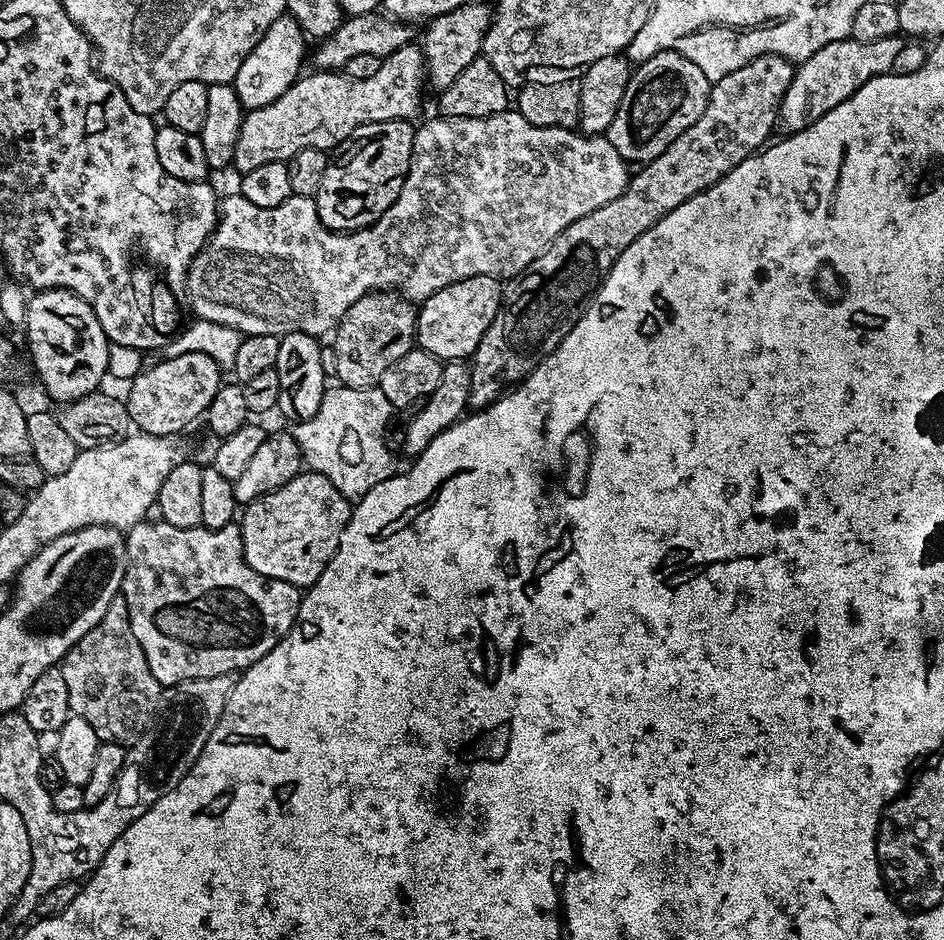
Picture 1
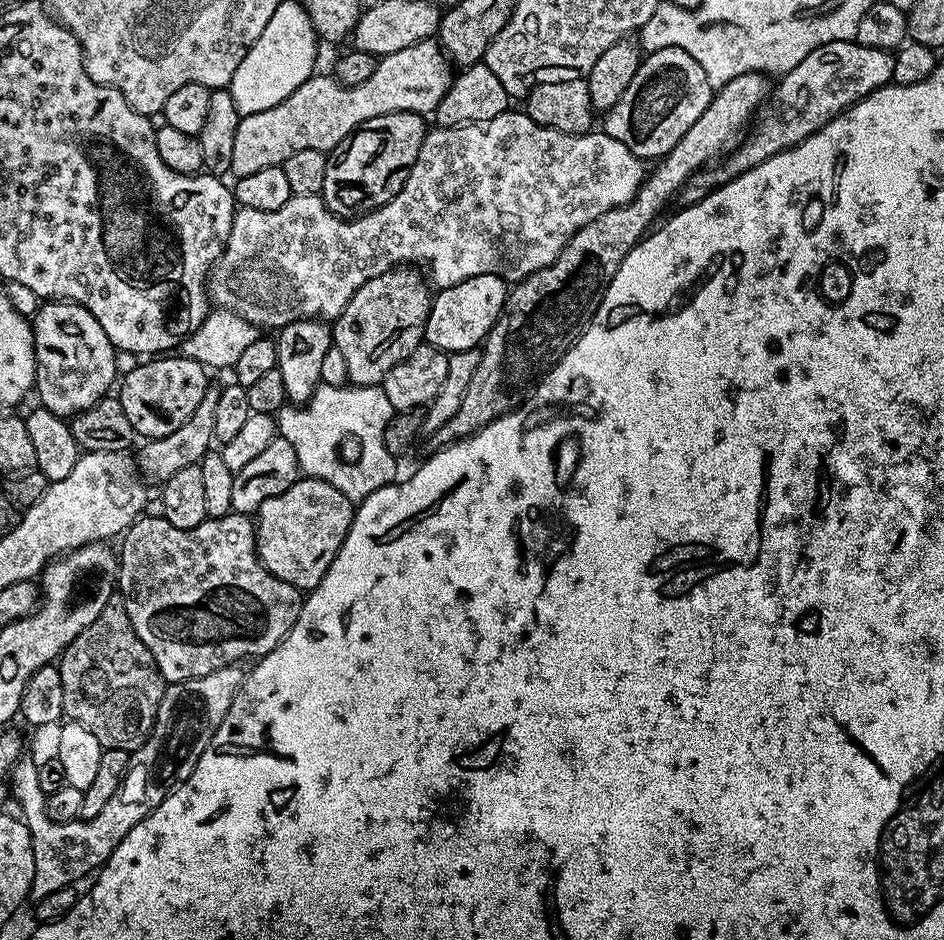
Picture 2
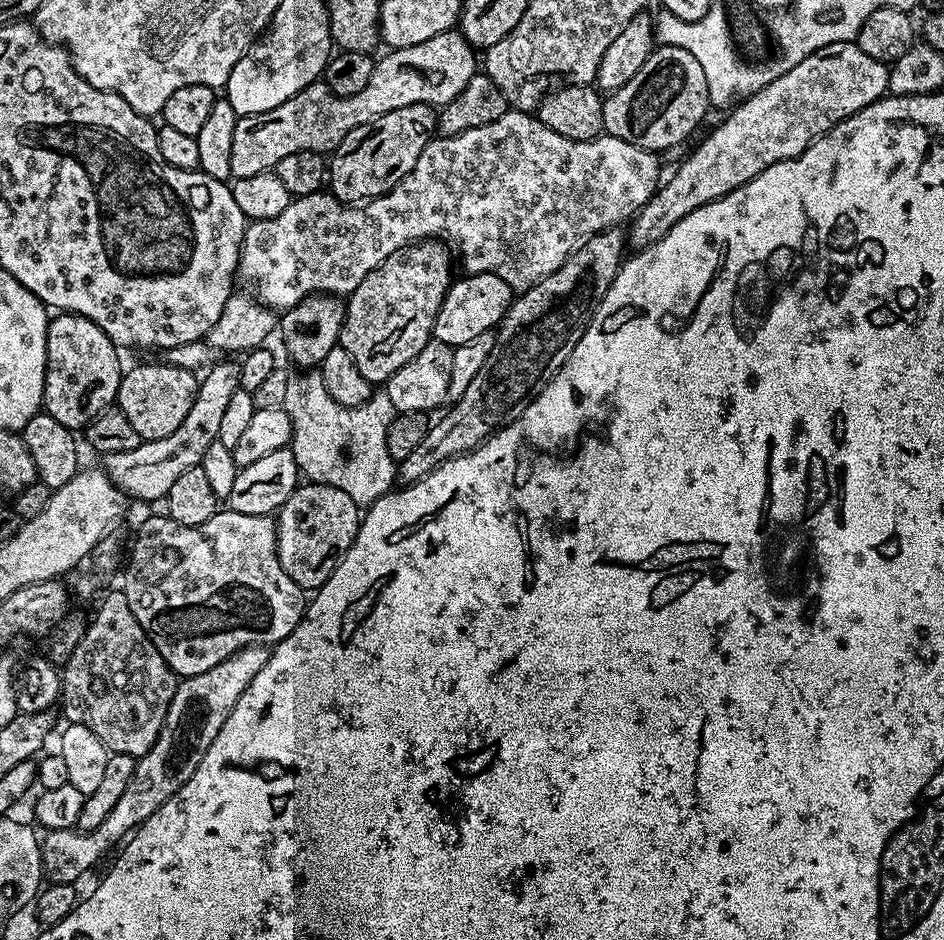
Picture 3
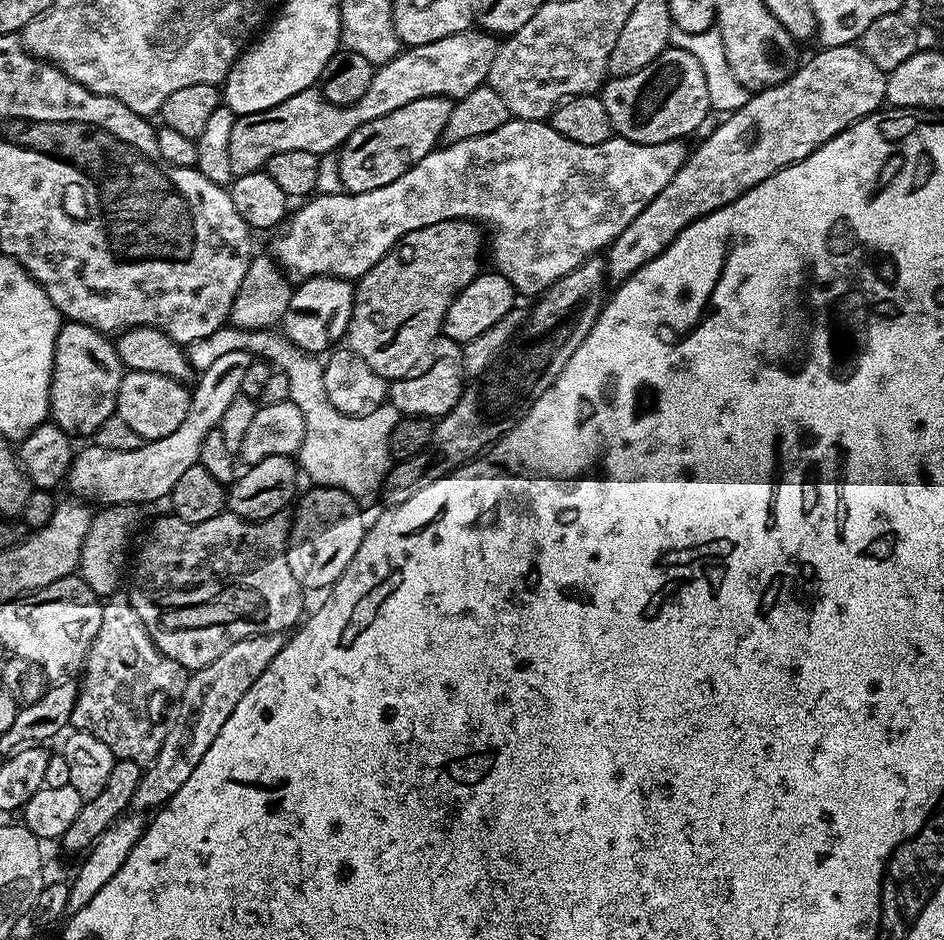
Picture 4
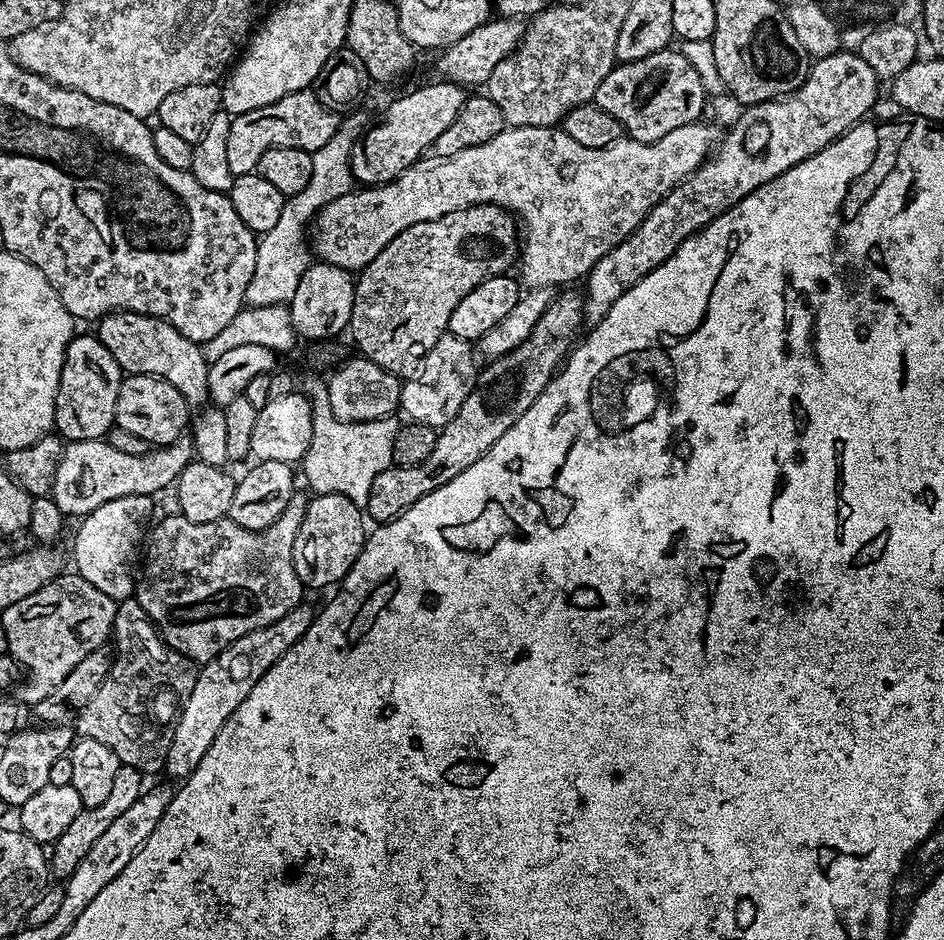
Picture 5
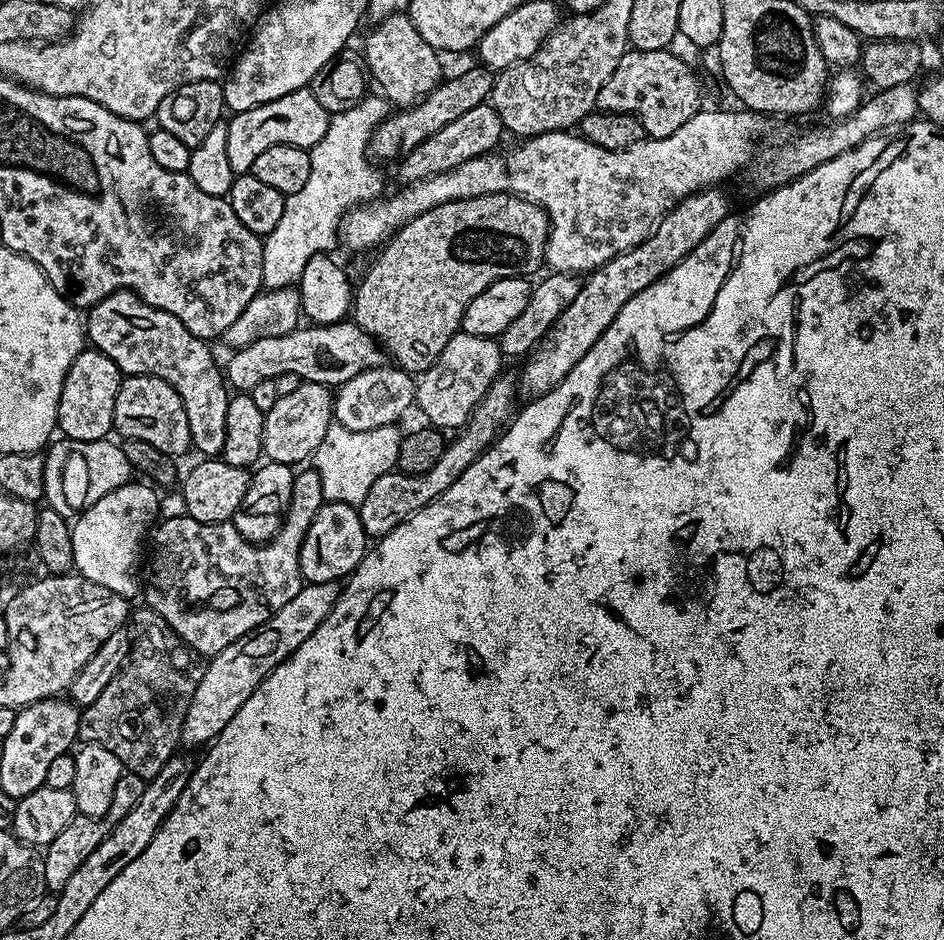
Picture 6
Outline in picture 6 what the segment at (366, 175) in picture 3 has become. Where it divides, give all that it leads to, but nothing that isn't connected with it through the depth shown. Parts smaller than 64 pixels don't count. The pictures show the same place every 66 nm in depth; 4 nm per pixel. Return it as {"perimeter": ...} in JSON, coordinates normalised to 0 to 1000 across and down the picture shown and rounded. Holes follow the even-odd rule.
{"perimeter":[[[512,70],[496,72],[476,85],[475,82],[467,84],[456,101],[448,102],[434,115],[416,118],[410,127],[404,129],[391,149],[390,162],[393,169],[398,172],[418,171],[425,164],[431,164],[439,155],[456,147],[456,143],[468,138],[472,130],[481,130],[481,126],[494,121],[494,117],[502,117],[502,113],[514,110],[520,103],[522,84],[522,78]]]}

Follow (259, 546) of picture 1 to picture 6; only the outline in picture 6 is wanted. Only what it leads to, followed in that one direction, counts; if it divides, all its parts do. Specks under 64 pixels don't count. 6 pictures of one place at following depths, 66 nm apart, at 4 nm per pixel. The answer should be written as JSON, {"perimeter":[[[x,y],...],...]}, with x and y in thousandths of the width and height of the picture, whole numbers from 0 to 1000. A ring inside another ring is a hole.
{"perimeter":[[[345,534],[333,547],[318,586],[318,610],[327,621],[355,621],[372,613],[392,582],[392,571],[383,564],[380,544],[370,536]]]}

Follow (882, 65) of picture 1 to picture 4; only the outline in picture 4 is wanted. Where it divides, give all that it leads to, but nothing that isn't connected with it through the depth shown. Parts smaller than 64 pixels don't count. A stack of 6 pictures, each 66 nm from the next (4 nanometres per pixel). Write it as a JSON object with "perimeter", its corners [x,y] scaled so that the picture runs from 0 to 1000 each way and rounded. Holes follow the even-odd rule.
{"perimeter":[[[906,46],[883,49],[882,51],[870,50],[865,60],[860,60],[856,65],[849,67],[843,76],[826,89],[819,94],[811,94],[807,98],[793,101],[792,107],[780,119],[772,119],[767,128],[738,157],[734,156],[729,163],[728,170],[710,189],[710,194],[655,249],[655,253],[642,266],[642,294],[645,299],[660,300],[666,298],[669,293],[684,279],[697,274],[701,266],[727,245],[739,232],[778,215],[790,202],[803,198],[811,189],[816,189],[824,181],[828,181],[835,174],[845,172],[854,168],[868,153],[873,153],[879,147],[883,147],[892,138],[896,138],[905,130],[909,130],[914,123],[924,119],[933,118],[938,110],[940,80]]]}

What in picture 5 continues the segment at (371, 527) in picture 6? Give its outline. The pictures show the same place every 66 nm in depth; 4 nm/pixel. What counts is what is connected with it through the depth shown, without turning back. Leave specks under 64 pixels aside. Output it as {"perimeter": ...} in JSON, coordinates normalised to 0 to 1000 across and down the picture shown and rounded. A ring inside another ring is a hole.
{"perimeter":[[[606,309],[594,310],[597,311],[594,315],[593,312],[586,314],[578,334],[570,338],[570,347],[561,351],[561,360],[557,360],[557,364],[553,364],[544,372],[540,372],[540,377],[532,381],[517,383],[514,391],[512,388],[507,393],[503,413],[494,423],[494,428],[489,428],[485,440],[477,445],[472,454],[463,459],[462,477],[456,479],[454,485],[449,490],[443,491],[443,496],[414,496],[400,504],[393,514],[388,537],[388,549],[391,554],[398,553],[394,555],[399,559],[410,557],[412,553],[422,551],[427,545],[434,543],[434,538],[439,538],[443,530],[451,530],[451,526],[464,521],[464,517],[472,517],[472,513],[485,509],[489,500],[502,496],[502,491],[506,491],[506,487],[511,487],[511,483],[515,483],[515,479],[519,479],[519,474],[523,474],[523,470],[528,470],[528,466],[532,466],[532,462],[536,462],[536,457],[540,457],[540,453],[544,453],[544,449],[549,449],[549,445],[553,445],[557,436],[561,436],[570,419],[574,419],[576,412],[585,405],[585,401],[589,399],[600,380],[605,376],[615,356],[614,345],[620,344],[618,314],[613,310],[602,310]]]}

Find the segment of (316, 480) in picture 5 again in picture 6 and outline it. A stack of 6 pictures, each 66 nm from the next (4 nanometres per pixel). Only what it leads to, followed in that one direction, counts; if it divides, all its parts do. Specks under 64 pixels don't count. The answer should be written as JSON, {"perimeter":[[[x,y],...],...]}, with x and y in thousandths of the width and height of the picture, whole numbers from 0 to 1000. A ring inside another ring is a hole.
{"perimeter":[[[357,450],[347,454],[345,464],[331,486],[332,497],[341,512],[344,533],[378,539],[388,530],[392,517],[405,504],[418,499],[422,479],[428,465],[422,456],[421,452],[414,451],[388,460],[373,460]]]}

